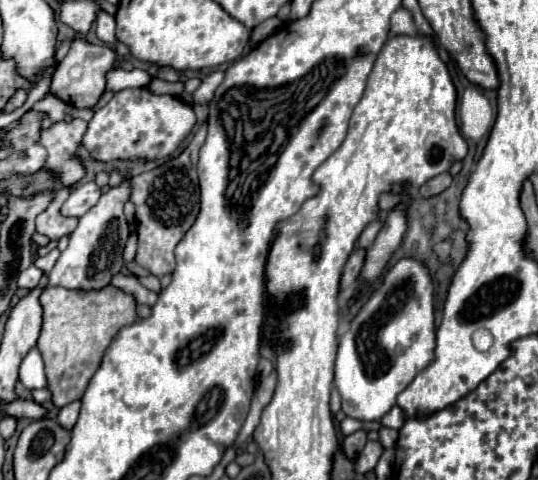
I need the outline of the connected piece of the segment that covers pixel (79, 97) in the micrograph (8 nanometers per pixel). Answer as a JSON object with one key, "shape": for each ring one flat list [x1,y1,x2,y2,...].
{"shape":[[73,39,69,53,65,55,65,59,61,61,61,65,57,67,57,71,53,75,51,93,57,95,67,105,73,105,77,109,95,107,99,97,105,91,105,73,115,63,115,57,117,57,115,49,111,49,107,45,93,45,83,39]]}

